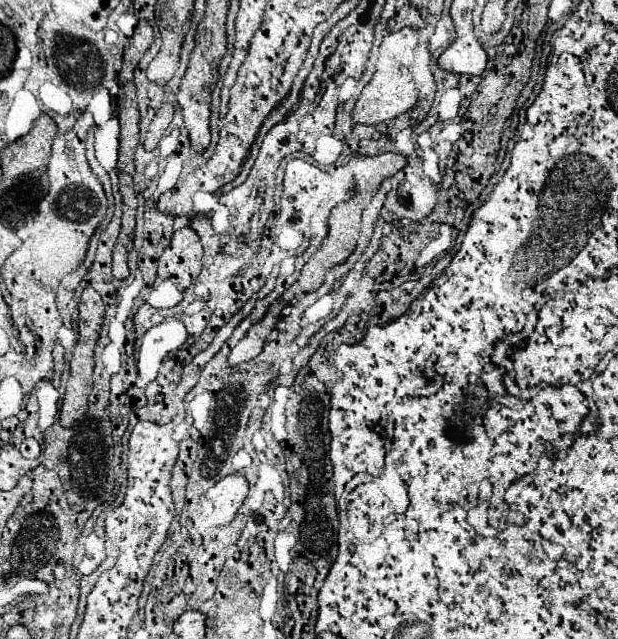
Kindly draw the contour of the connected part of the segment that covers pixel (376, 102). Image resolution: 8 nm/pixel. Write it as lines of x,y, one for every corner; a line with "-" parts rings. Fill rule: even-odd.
405,27
405,29
401,29
397,33
391,33
383,39
375,75
367,83
367,87
363,89
361,97
355,103
355,109
353,109
353,121
355,123
369,123
369,125
383,123
383,121
399,117
401,113
409,111
417,103
419,89
413,81
413,73
411,73
417,41
419,41
419,35
411,27

